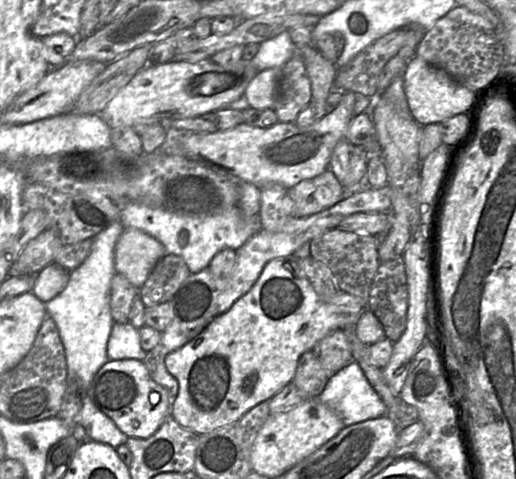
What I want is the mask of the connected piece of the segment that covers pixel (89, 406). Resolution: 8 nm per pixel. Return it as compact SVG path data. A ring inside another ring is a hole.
M88 396L83 399L79 424L85 428L89 440L108 444L114 448L125 444L129 438L94 405Z

